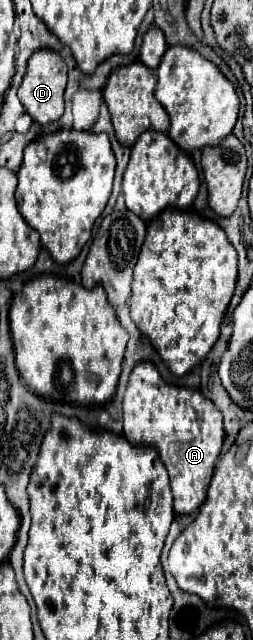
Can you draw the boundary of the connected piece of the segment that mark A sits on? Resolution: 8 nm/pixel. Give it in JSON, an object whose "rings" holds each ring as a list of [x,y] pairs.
{"rings":[[[151,362],[135,364],[135,368],[129,376],[125,398],[123,398],[123,436],[133,446],[149,446],[149,448],[155,448],[159,452],[159,458],[169,472],[171,492],[173,492],[173,500],[175,500],[173,502],[175,514],[191,514],[191,512],[199,510],[199,506],[205,502],[207,486],[211,482],[213,468],[215,468],[215,462],[219,458],[223,438],[225,438],[221,422],[223,422],[221,412],[199,390],[179,388],[179,386],[167,384],[159,376],[157,368]]]}

